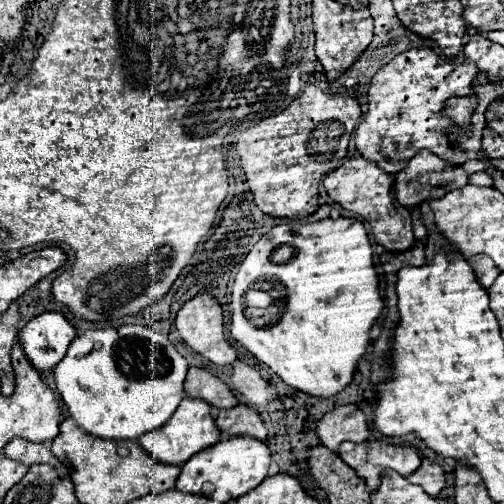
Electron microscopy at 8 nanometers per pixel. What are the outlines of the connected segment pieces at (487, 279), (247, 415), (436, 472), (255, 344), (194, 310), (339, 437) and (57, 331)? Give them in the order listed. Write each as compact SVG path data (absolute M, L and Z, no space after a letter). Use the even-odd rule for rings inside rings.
M472 256L472 258L468 258L468 264L472 266L482 288L490 288L492 282L496 280L496 276L500 274L500 270L496 268L496 264L490 256Z
M246 404L220 410L216 424L224 436L254 436L266 440L266 428L260 414L254 408L246 408Z
M428 458L422 460L422 466L414 474L410 474L408 480L412 484L422 486L430 496L438 496L440 490L444 488L444 484L446 484L442 466L436 464L436 462L432 462L432 460L428 460Z
M326 218L320 222L290 222L274 226L254 244L238 274L240 280L250 280L248 284L274 278L288 290L288 298L282 320L270 328L258 328L250 320L246 320L242 310L234 310L230 324L232 338L246 346L260 362L268 364L294 390L318 398L330 398L342 392L352 382L358 370L358 362L370 346L370 328L376 324L384 308L382 296L378 292L378 274L372 262L372 246L364 224L354 218ZM284 244L292 246L296 254L286 264L274 264L270 260L270 254Z
M204 292L204 294L196 294L194 298L190 298L176 314L176 328L182 336L182 340L192 350L196 350L204 358L208 358L210 362L214 362L218 366L226 366L226 364L232 364L236 360L236 350L230 346L230 342L224 336L222 308L220 308L218 300L212 294Z
M346 404L324 414L316 426L316 434L328 450L338 454L342 442L366 442L370 430L364 412L356 404Z
M44 312L32 318L18 334L18 340L40 372L54 368L64 358L70 342L76 338L76 328L66 320L62 312Z

